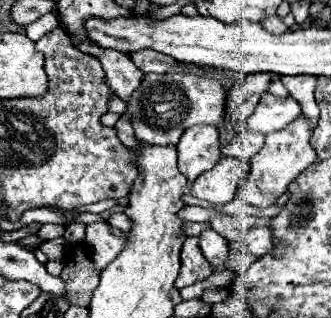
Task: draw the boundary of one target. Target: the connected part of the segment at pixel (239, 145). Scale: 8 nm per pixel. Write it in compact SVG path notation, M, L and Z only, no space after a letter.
M246 134L234 142L230 142L228 146L222 146L222 154L226 156L236 156L240 160L250 160L260 148L262 148L262 134Z

